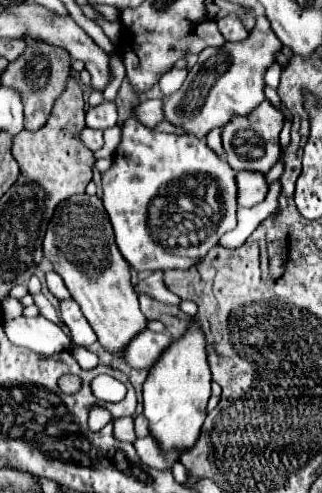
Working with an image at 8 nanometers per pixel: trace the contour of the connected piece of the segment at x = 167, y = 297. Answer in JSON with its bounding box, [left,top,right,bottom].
[134,271,182,305]

